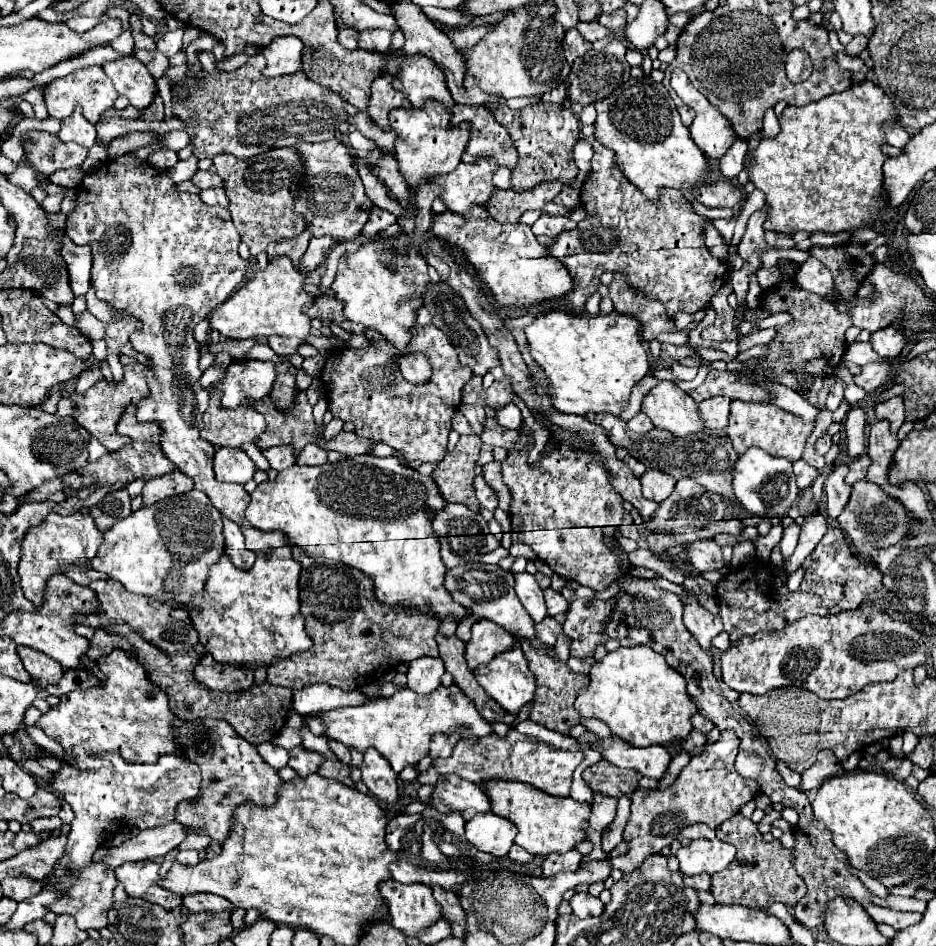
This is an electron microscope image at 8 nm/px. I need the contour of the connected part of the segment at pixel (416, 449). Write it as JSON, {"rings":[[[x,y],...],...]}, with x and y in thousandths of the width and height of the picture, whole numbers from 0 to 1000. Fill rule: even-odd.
{"rings":[[[446,344],[446,348],[441,350],[441,360],[437,360],[437,369],[431,373],[431,375],[437,375],[437,373],[456,375],[463,394],[458,405],[452,405],[452,407],[441,407],[433,399],[428,399],[428,392],[420,382],[424,377],[424,369],[420,369],[420,365],[411,360],[411,356],[401,352],[401,348],[390,348],[390,356],[394,358],[394,367],[358,369],[351,373],[351,377],[345,384],[343,403],[347,407],[351,434],[356,437],[356,441],[364,445],[375,445],[384,462],[399,464],[401,468],[411,468],[424,475],[426,479],[431,479],[435,487],[448,487],[448,489],[473,487],[473,483],[478,481],[478,462],[482,456],[482,441],[493,426],[493,413],[499,407],[499,403],[505,399],[505,392],[490,384],[486,369],[480,365],[480,356],[465,344],[454,344],[454,346]]]}

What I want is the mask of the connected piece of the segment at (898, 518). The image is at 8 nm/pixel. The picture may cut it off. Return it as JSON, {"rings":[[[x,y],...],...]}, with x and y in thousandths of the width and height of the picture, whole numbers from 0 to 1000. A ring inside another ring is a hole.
{"rings":[[[916,508],[909,519],[909,527],[901,542],[894,547],[899,561],[909,570],[913,580],[937,580],[950,578],[967,570],[967,561],[971,559],[971,544],[967,538],[946,523],[937,513],[928,508]]]}

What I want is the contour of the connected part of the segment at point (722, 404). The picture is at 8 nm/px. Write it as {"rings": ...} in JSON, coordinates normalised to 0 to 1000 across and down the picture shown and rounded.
{"rings":[[[762,420],[747,426],[747,439],[753,451],[775,453],[779,447],[779,420]]]}

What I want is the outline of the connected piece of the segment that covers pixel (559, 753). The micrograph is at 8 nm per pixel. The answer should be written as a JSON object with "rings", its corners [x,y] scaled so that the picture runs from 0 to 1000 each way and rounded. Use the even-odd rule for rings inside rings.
{"rings":[[[544,771],[544,775],[533,781],[529,775],[514,781],[493,781],[484,798],[478,802],[463,802],[460,811],[448,819],[448,828],[465,830],[471,817],[488,817],[497,826],[514,828],[522,823],[542,823],[542,826],[557,826],[582,836],[591,842],[606,842],[612,826],[612,815],[623,804],[621,794],[601,794],[587,785],[580,785],[572,779],[559,777],[552,771]]]}

